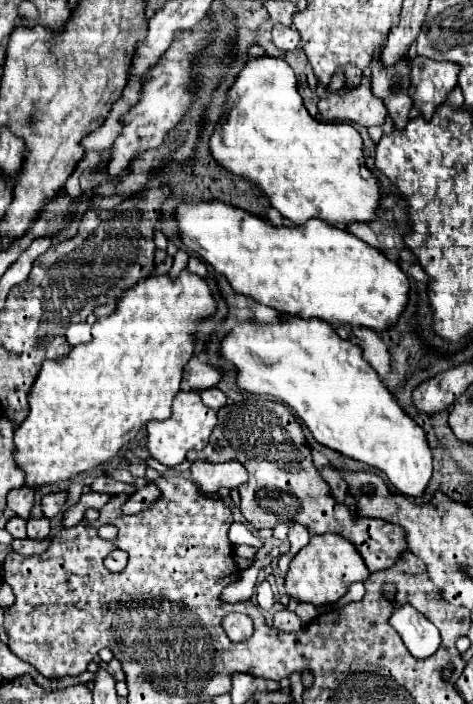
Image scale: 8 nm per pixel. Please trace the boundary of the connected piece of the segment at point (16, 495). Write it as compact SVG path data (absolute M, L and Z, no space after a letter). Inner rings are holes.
M22 486L22 488L10 490L6 500L8 500L8 508L10 508L10 510L14 510L14 512L16 512L16 516L20 516L20 518L28 520L30 510L32 510L32 506L34 506L34 490L32 490L32 488Z

